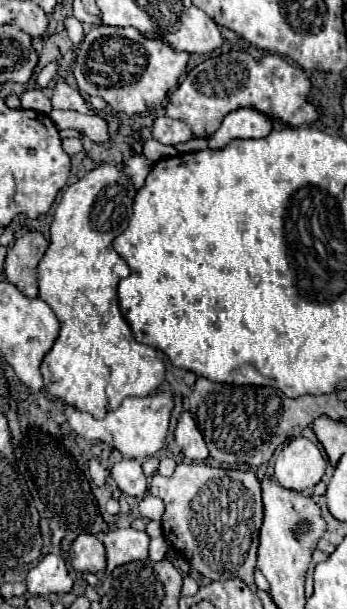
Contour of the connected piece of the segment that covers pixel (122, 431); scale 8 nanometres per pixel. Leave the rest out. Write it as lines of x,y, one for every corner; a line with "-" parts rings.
160,391
140,399
128,397
122,401
118,409
106,413
104,419
94,419
90,413
84,413
72,405
62,403
62,413
66,415
66,421
70,423
72,431
76,431
80,437
88,441
100,441
112,445
124,457
132,457
132,459
154,457
160,449
164,449
172,419
172,409
174,409
174,397
170,391

